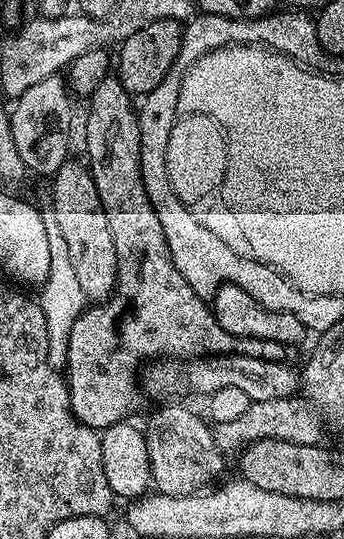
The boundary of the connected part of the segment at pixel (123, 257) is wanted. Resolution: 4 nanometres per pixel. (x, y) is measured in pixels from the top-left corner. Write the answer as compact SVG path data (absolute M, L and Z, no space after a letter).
M106 77L99 85L99 89L95 89L95 93L88 96L87 103L89 103L89 116L85 119L85 151L89 154L87 166L95 181L95 189L99 189L99 201L111 225L111 241L115 241L117 258L117 284L113 287L113 294L105 302L90 306L75 321L70 333L67 382L73 416L83 425L104 429L121 420L128 420L130 418L128 411L133 406L140 405L143 391L140 386L133 388L133 371L140 372L143 364L150 357L168 357L181 361L186 357L250 355L260 359L281 361L286 358L287 351L279 341L263 341L263 337L235 337L227 333L227 329L223 329L223 325L219 325L219 321L213 316L212 306L206 300L199 298L195 289L191 289L191 285L183 281L183 273L175 269L175 261L171 261L171 253L167 249L167 237L163 233L163 225L159 225L159 217L155 217L155 209L143 185L139 165L138 108L135 106L134 96L129 95L127 89L123 89L120 79Z

